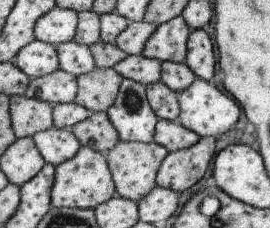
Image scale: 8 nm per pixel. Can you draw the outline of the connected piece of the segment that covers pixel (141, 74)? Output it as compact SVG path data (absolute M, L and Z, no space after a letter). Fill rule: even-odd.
M127 55L112 66L123 79L147 86L160 80L160 61L143 55Z

